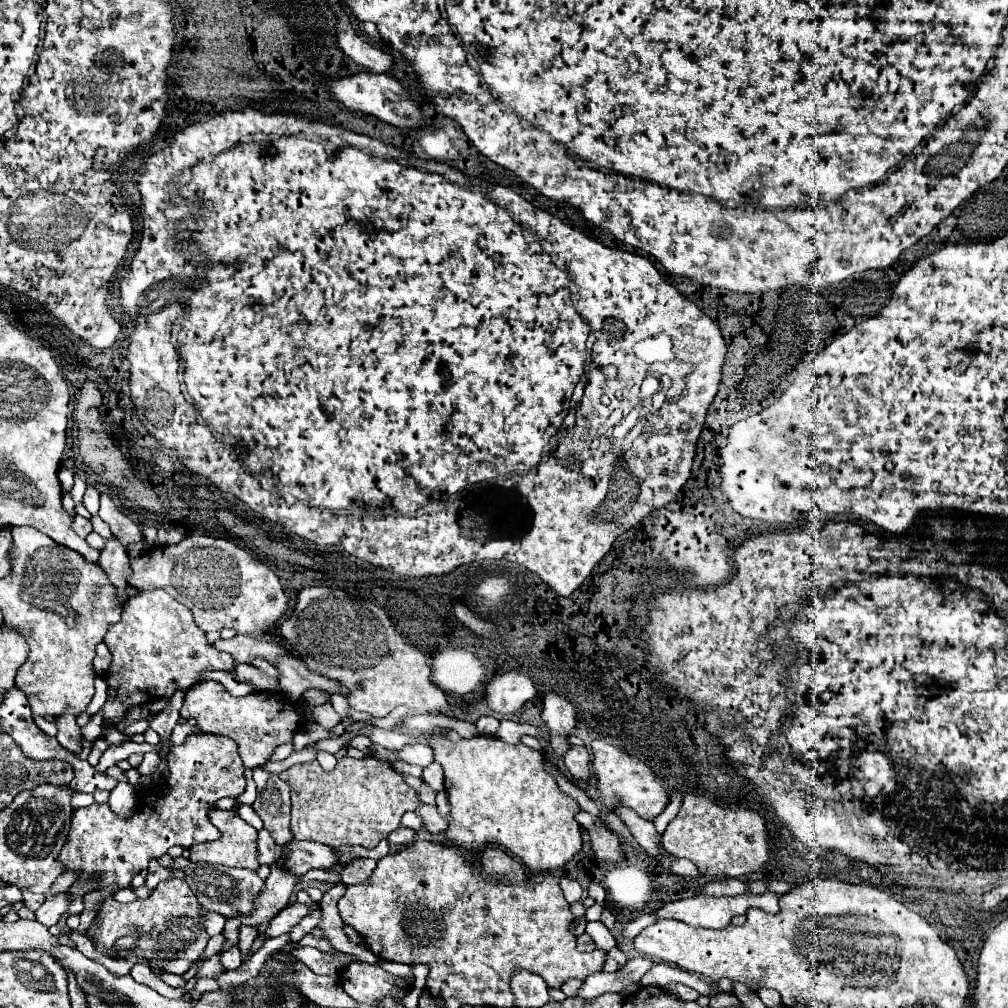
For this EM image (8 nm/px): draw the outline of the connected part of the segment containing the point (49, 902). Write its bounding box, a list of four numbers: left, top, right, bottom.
[35,892,71,926]

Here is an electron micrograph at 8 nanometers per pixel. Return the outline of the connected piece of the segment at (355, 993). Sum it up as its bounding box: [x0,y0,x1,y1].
[343,964,413,1004]

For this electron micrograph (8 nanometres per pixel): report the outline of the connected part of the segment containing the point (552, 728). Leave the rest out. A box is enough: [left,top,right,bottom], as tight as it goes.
[541,692,577,756]

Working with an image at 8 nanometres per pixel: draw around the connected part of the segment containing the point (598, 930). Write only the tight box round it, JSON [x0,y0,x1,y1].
[585,922,615,952]

